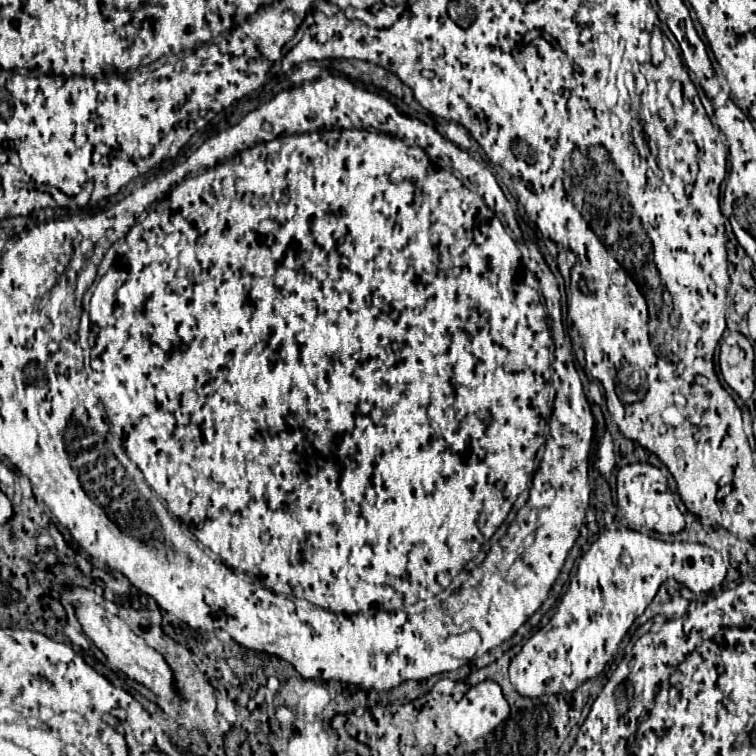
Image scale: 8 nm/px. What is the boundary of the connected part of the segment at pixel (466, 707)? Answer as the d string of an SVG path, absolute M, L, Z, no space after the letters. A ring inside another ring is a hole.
M492 681L472 685L448 715L450 727L464 739L476 741L491 734L510 715L510 705Z

